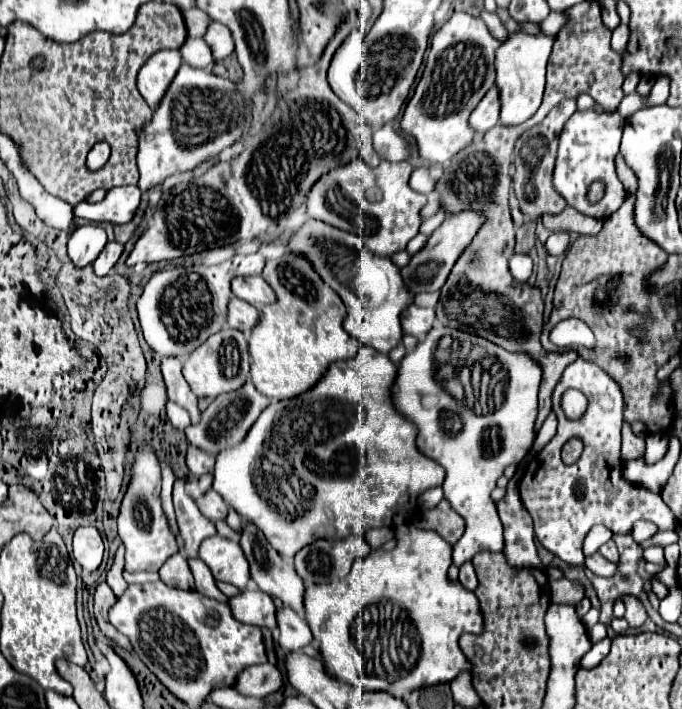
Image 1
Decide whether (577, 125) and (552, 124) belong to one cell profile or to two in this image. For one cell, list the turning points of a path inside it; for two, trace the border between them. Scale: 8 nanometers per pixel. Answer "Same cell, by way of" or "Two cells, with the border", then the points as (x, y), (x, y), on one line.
Two cells, with the border (566, 205), (564, 199), (553, 187), (552, 176), (558, 155), (561, 131), (564, 124), (573, 116), (574, 110), (576, 110)

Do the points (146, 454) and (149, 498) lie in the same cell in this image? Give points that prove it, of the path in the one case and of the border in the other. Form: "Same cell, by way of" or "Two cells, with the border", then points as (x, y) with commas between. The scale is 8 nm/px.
Same cell, by way of (143, 476)

